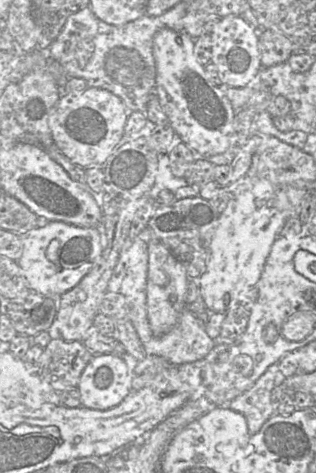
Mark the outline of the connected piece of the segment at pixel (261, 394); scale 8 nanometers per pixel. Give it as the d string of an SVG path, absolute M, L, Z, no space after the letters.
M274 363L266 369L247 391L227 404L229 409L239 412L245 417L250 436L257 433L264 423L276 413L271 402L271 393L276 385L282 384L283 379L285 378L281 376L278 363Z

